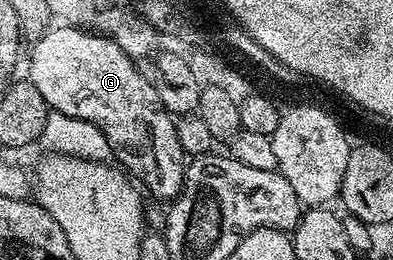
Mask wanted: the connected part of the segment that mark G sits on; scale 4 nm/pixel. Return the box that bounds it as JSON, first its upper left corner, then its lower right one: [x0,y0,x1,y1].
[27,25,187,201]

